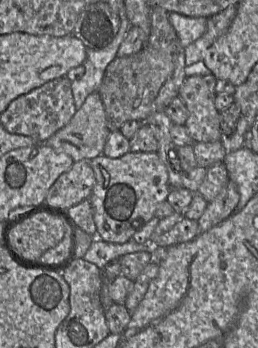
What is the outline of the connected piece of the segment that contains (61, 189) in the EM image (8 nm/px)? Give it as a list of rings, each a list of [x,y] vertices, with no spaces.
[[[76,161],[71,169],[61,174],[49,188],[45,202],[53,207],[68,210],[89,199],[95,183],[95,173],[88,161]]]

